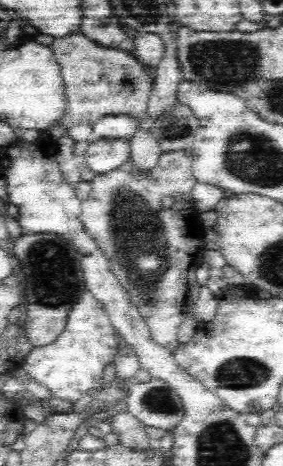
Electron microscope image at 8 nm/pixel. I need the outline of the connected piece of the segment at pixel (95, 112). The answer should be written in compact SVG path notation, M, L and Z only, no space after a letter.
M82 33L54 39L51 49L61 66L62 78L66 85L67 105L66 114L62 119L63 127L72 127L75 124L92 126L97 120L108 115L124 115L134 121L136 128L148 130L153 127L154 118L149 113L149 100L154 88L153 78L144 69L144 66L132 56L122 54L120 50L106 50L98 47L86 39Z

